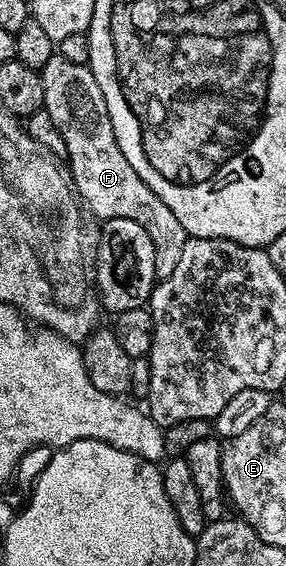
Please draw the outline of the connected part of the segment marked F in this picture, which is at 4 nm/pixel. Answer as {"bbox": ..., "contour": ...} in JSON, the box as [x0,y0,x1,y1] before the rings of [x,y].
{"bbox":[40,52,187,279],"contour":[[[55,52],[40,73],[44,84],[44,109],[48,116],[52,116],[56,132],[64,136],[64,158],[85,209],[99,220],[136,220],[136,224],[148,232],[154,245],[157,277],[164,279],[172,276],[184,253],[187,232],[180,220],[176,220],[172,208],[168,208],[168,204],[164,204],[164,200],[160,200],[160,196],[156,196],[156,192],[152,192],[152,188],[148,188],[148,184],[136,176],[136,168],[132,168],[124,152],[120,152],[116,132],[112,132],[112,120],[108,116],[104,92],[100,92],[100,84],[96,84],[96,76],[90,71],[89,65],[73,63]]]}

